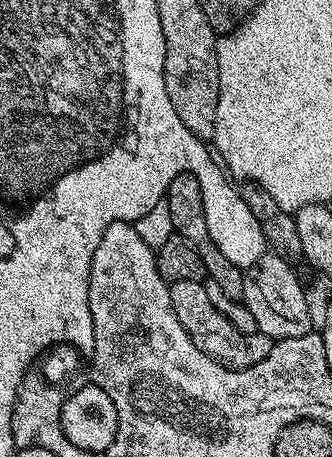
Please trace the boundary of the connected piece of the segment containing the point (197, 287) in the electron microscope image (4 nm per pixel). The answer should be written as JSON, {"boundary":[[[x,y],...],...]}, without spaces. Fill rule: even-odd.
{"boundary":[[[182,279],[169,284],[170,303],[174,307],[174,315],[178,315],[178,323],[186,327],[186,335],[194,339],[194,343],[206,355],[210,355],[214,360],[219,361],[221,365],[228,366],[229,369],[249,369],[266,355],[270,355],[274,341],[273,338],[259,332],[254,335],[242,335],[230,319],[226,319],[223,308],[219,304],[212,302],[213,294],[208,294],[209,286],[204,281],[191,281]],[[212,296],[212,297],[211,297]]]}

